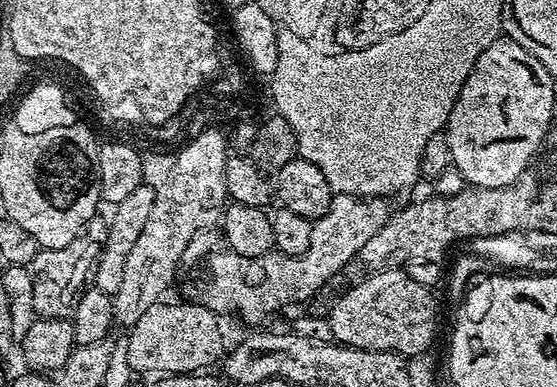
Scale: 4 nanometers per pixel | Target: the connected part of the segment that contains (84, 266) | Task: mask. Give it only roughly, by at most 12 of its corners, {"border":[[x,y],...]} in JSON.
{"border":[[107,223],[30,261],[37,317],[63,317],[87,289]]}

